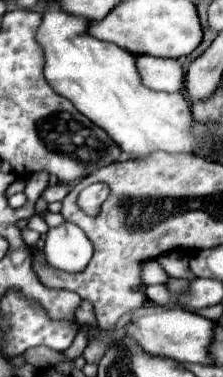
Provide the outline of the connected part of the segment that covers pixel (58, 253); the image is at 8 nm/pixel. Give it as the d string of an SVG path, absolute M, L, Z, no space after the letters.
M63 222L57 228L49 228L43 248L49 264L65 272L79 272L93 256L93 246L81 228L73 222Z

